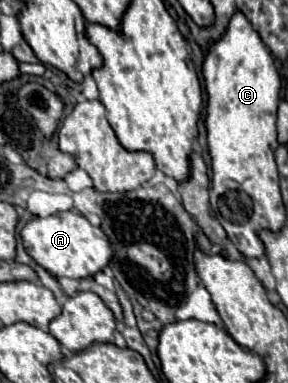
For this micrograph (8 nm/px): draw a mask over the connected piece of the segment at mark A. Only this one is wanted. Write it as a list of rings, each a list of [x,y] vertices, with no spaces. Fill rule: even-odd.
[[[65,211],[49,217],[35,217],[23,227],[21,239],[25,251],[55,277],[71,277],[71,279],[93,277],[95,273],[99,273],[109,265],[113,255],[111,241],[107,239],[107,235],[99,227],[93,227],[87,221],[87,217],[77,211]]]

